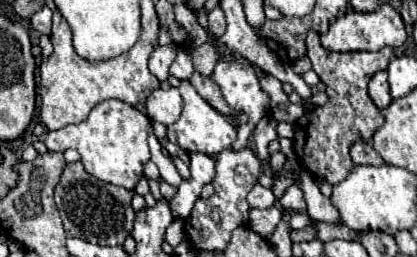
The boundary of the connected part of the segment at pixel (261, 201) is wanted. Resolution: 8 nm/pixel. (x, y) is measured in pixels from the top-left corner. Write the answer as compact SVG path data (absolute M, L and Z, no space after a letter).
M257 183L257 185L249 191L247 201L249 201L249 205L251 205L251 207L267 209L267 207L271 207L271 205L275 203L275 195L273 195L273 191L271 191L271 189L265 189L263 185L259 185L259 183Z

